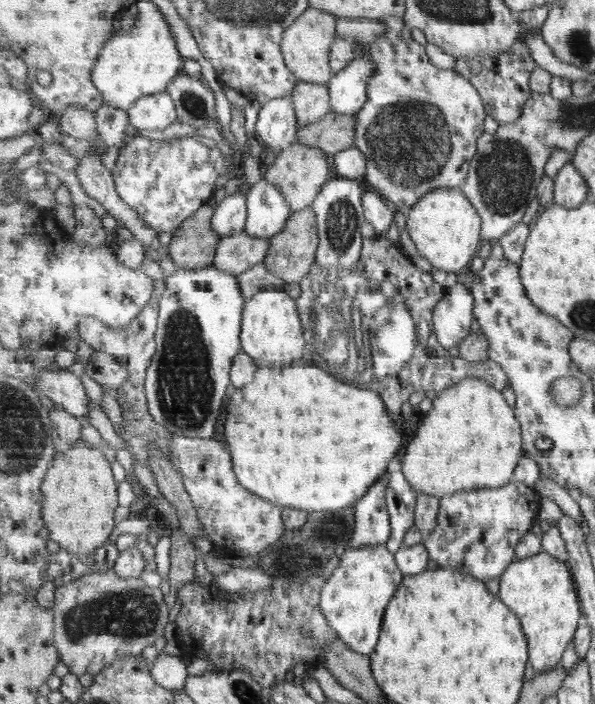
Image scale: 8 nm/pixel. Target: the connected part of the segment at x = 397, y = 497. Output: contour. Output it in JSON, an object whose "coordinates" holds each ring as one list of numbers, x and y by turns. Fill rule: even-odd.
{"coordinates":[[393,459,391,477,387,485,387,508,391,519,392,537,389,537,386,545,394,555,402,547,401,541,405,538,407,530,416,526,417,503,418,492,409,484,402,470,402,460]]}

